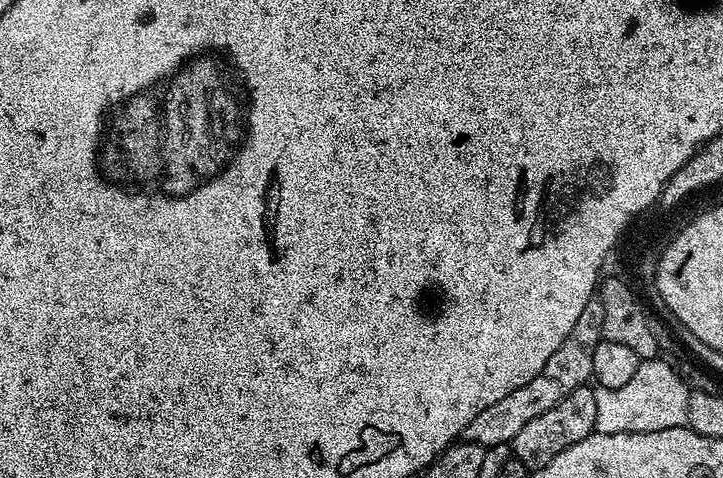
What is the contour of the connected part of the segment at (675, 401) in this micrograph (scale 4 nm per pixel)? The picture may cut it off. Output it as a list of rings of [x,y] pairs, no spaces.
[[[663,358],[641,360],[634,378],[630,378],[626,386],[596,388],[596,431],[602,434],[630,434],[683,428],[688,422],[689,391],[688,385],[676,373],[671,363],[668,365]]]

